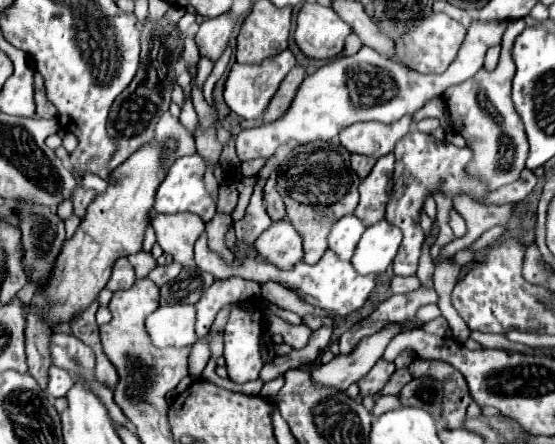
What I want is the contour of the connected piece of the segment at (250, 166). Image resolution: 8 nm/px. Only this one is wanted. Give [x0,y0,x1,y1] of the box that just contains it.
[242,159,266,175]

